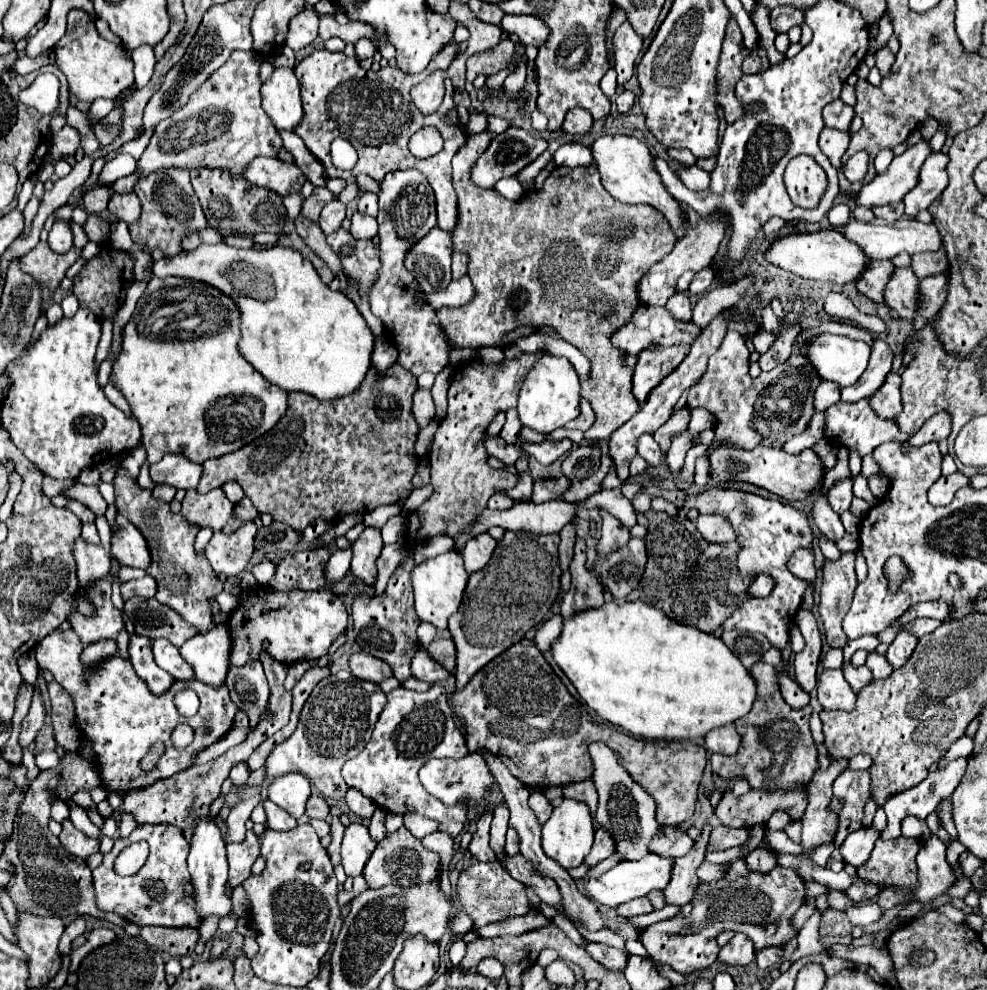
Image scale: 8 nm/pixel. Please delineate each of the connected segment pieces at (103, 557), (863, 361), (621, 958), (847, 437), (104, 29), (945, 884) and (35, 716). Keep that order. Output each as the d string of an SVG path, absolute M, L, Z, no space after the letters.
M75 540L71 554L77 562L77 576L81 584L91 584L93 580L109 574L111 560L103 550L103 546L87 544L85 540Z
M819 334L809 338L803 354L819 378L837 382L841 388L845 388L853 386L865 372L871 350L865 346L865 342L845 336Z
M587 942L585 950L593 960L597 960L601 966L605 966L611 972L625 972L627 960L631 956L627 950L619 950L619 948L613 948L607 944L595 944L595 942Z
M859 400L853 404L833 404L833 408L829 408L827 412L827 436L835 438L835 442L845 446L847 450L859 452L861 456L873 454L873 450L883 442L905 442L909 438L891 420L881 420L877 414L873 414L867 400Z
M96 19L94 23L95 23L95 27L96 27L98 33L103 38L105 38L106 40L108 40L112 43L121 44L120 38L115 36L115 34L113 34L113 32L111 32L107 23L105 23L102 19Z
M929 836L921 842L917 854L917 880L915 900L921 904L929 904L957 882L953 868L945 860L945 844L937 836Z
M35 694L35 696L33 696L31 710L29 710L29 714L25 716L25 720L21 722L19 744L21 744L23 748L25 748L25 746L29 746L29 744L35 740L37 732L39 732L39 730L41 730L41 726L43 726L43 720L52 721L50 713L48 713L45 719L45 700L43 700L39 694Z

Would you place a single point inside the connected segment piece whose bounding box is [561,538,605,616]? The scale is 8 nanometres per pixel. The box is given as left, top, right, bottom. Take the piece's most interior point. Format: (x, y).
(585, 592)

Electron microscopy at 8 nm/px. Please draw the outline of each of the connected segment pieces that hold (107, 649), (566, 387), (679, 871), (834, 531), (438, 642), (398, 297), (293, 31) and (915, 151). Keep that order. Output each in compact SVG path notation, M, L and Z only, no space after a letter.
M99 640L99 642L85 646L85 650L83 650L85 664L97 664L97 660L105 660L113 654L117 654L117 642L115 640Z
M541 356L535 366L527 372L523 386L519 390L519 420L521 426L527 426L537 432L553 432L565 426L569 420L577 418L579 412L579 376L569 360L561 356Z
M705 822L701 828L701 836L695 840L693 848L685 856L675 858L673 870L671 870L671 882L663 890L667 904L681 906L681 904L689 904L689 900L693 898L697 882L699 882L699 878L695 876L695 870L703 862L703 854L705 854L711 830L713 830L713 826L709 822Z
M819 494L819 496L815 498L815 504L811 506L811 514L813 514L815 526L817 526L827 538L837 540L837 538L841 538L841 536L845 534L845 528L843 528L839 516L833 512L833 508L829 508L829 504L827 504L827 500L825 500L823 494Z
M435 638L431 644L427 644L427 646L421 644L419 648L427 650L427 654L433 656L433 660L439 662L449 672L455 670L455 644L451 638Z
M393 170L381 180L377 198L381 278L373 286L373 314L383 320L387 336L399 352L397 364L407 368L413 376L419 376L423 372L439 374L449 364L449 346L445 344L445 332L435 310L425 304L425 292L417 284L415 276L405 268L407 252L437 226L433 190L429 184L421 182L407 184L407 170Z
M305 8L301 14L297 14L289 22L285 44L295 52L305 48L307 44L311 44L317 38L317 26L319 26L319 14L311 8Z
M925 138L915 146L909 146L901 156L893 158L887 172L877 174L869 184L861 188L857 204L873 208L889 202L901 202L905 194L917 184L921 164L931 152L933 150Z

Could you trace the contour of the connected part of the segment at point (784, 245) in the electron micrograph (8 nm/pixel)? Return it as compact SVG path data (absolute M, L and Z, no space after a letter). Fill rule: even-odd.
M819 230L819 232L807 232L807 234L779 236L769 244L763 258L781 270L793 272L795 276L833 282L839 286L857 280L861 268L865 268L865 264L869 262L869 258L861 256L861 252L857 252L857 248L849 244L849 240L841 238L837 230Z

